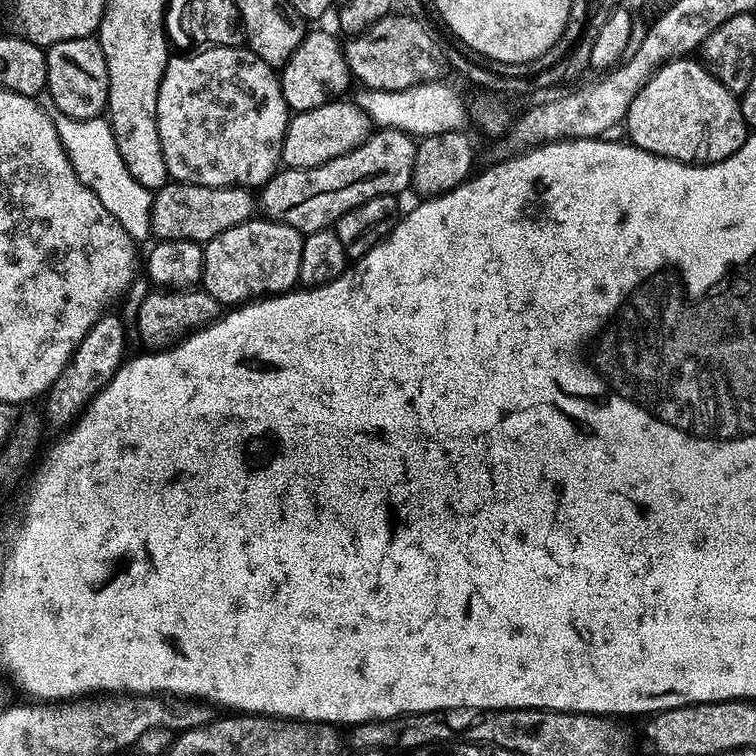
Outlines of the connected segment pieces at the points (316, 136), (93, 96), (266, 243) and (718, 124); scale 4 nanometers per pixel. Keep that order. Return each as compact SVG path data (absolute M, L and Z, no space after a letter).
M337 98L331 100L328 104L318 106L314 110L297 112L289 119L288 129L284 135L284 141L282 142L282 154L280 155L280 159L283 167L313 168L314 166L322 166L342 154L354 151L358 145L365 144L373 128L374 125L368 121L367 114L364 113L358 105L351 104L348 98Z
M95 35L70 38L66 42L51 44L46 49L48 71L47 95L52 95L55 111L70 118L89 120L100 116L108 103L108 71L102 46Z
M245 220L203 245L203 291L210 293L221 306L243 306L293 291L298 284L304 239L297 228L279 224L277 220Z
M692 58L671 60L650 77L644 89L634 98L634 102L630 102L627 124L627 139L637 148L667 160L677 160L693 166L717 164L730 158L744 145L750 135L749 126L742 118L737 93L726 90L722 82L718 82L715 76L708 73L703 63L696 61L695 64Z

